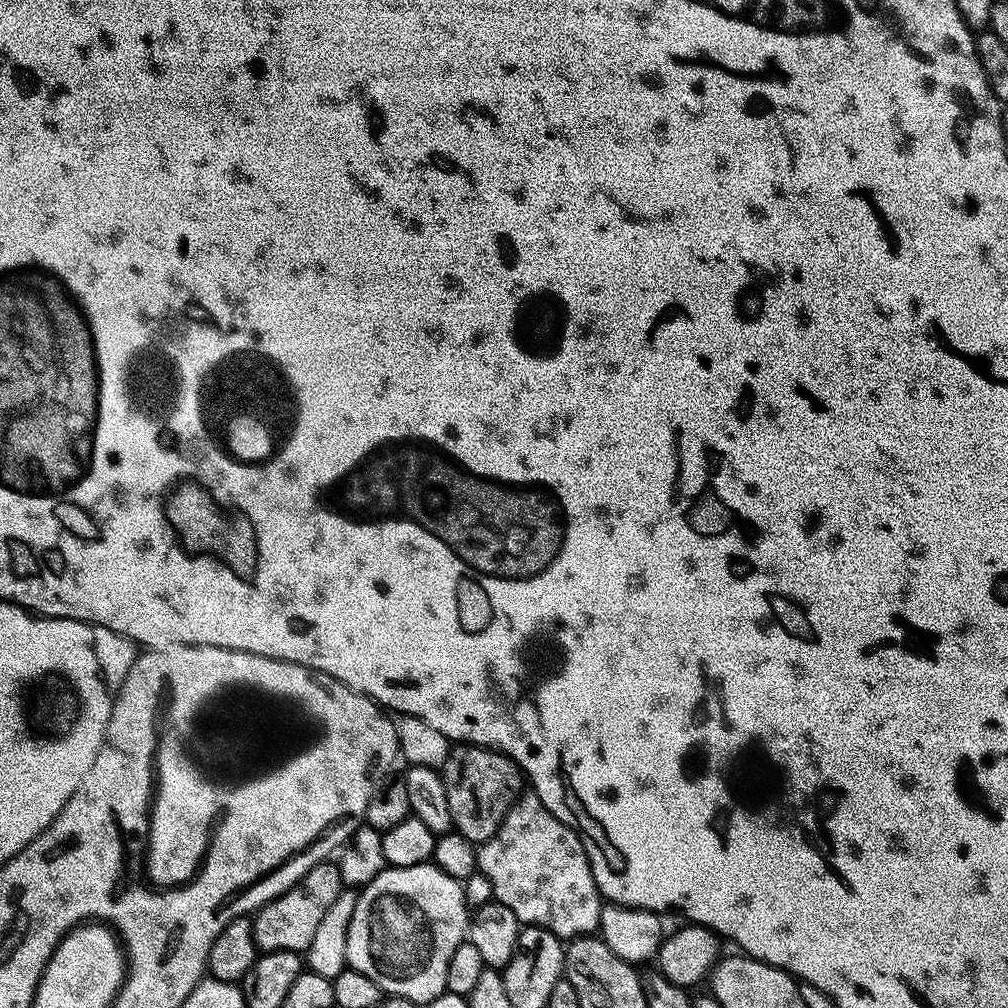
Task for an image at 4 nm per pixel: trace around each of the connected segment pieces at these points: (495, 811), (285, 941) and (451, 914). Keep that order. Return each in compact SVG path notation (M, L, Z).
M477 744L453 747L443 766L442 775L446 798L450 801L452 827L475 846L490 842L494 834L498 834L502 822L506 822L510 810L526 792L526 777L521 772L520 765L515 764L503 752L479 748Z
M336 862L320 864L302 882L298 882L284 896L280 896L273 904L267 904L255 913L254 942L260 947L261 953L294 952L307 954L314 944L314 937L321 928L321 923L330 908L345 895L346 887L340 873L340 865Z
M429 862L409 868L388 866L359 893L357 909L350 922L348 968L365 975L388 996L406 998L427 1006L448 992L450 966L459 948L469 939L470 909L464 897L465 885Z

